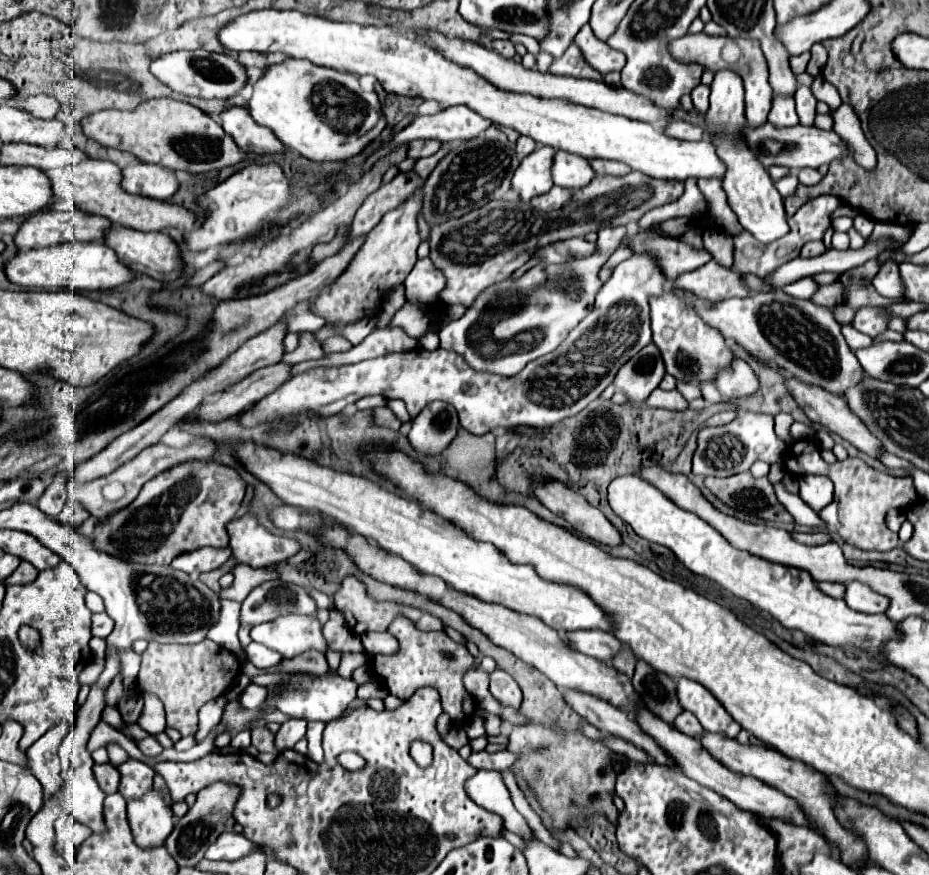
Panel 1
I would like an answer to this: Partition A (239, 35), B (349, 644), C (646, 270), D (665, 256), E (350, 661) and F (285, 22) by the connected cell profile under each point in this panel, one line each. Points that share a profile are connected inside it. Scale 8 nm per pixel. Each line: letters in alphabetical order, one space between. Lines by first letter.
A F
B
C
D
E

